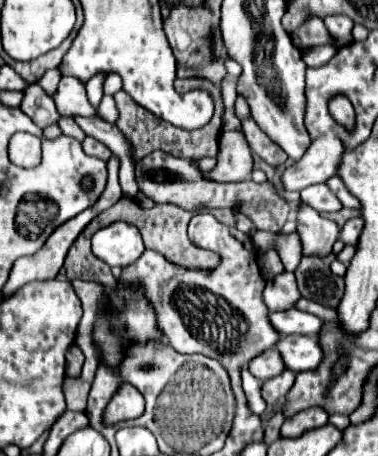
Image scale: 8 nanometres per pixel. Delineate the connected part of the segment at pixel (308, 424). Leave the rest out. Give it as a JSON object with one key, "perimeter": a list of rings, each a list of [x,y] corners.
{"perimeter":[[[305,408],[303,412],[297,412],[295,416],[285,420],[285,424],[281,426],[281,434],[285,438],[295,438],[309,428],[319,428],[327,424],[327,420],[329,420],[329,414],[325,408]]]}

